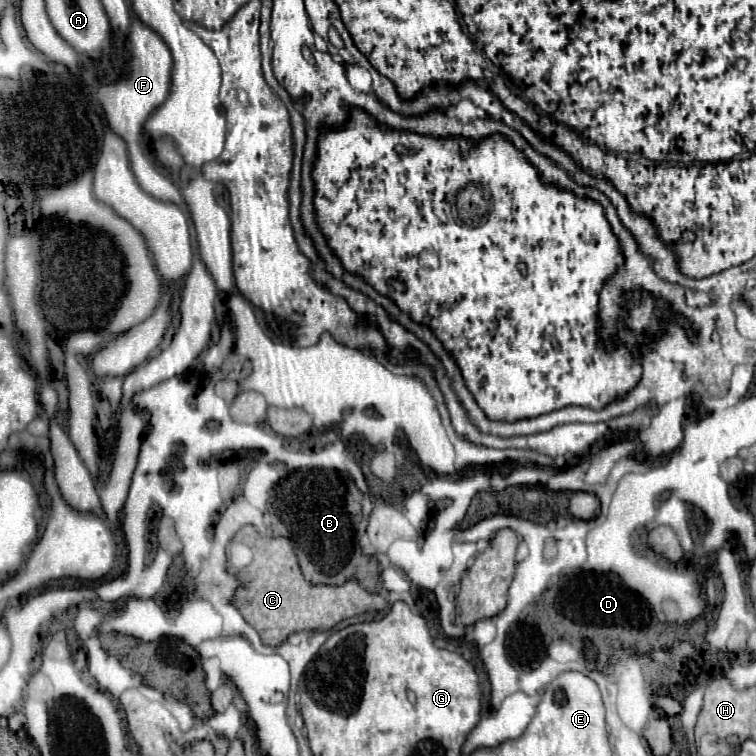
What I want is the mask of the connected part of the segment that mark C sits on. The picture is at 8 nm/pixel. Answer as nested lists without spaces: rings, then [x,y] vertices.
[[[252,525],[240,529],[238,537],[232,539],[232,543],[228,545],[228,567],[236,573],[236,577],[240,581],[246,583],[246,587],[238,589],[238,593],[236,593],[236,607],[242,611],[244,619],[260,633],[264,645],[276,647],[276,645],[284,643],[296,631],[332,629],[342,619],[360,615],[364,611],[380,611],[380,609],[386,607],[386,601],[380,593],[366,591],[356,579],[352,579],[344,585],[312,585],[312,583],[308,583],[304,579],[302,571],[300,571],[298,557],[294,555],[294,547],[292,547],[290,539],[286,539],[286,537],[264,537]]]

